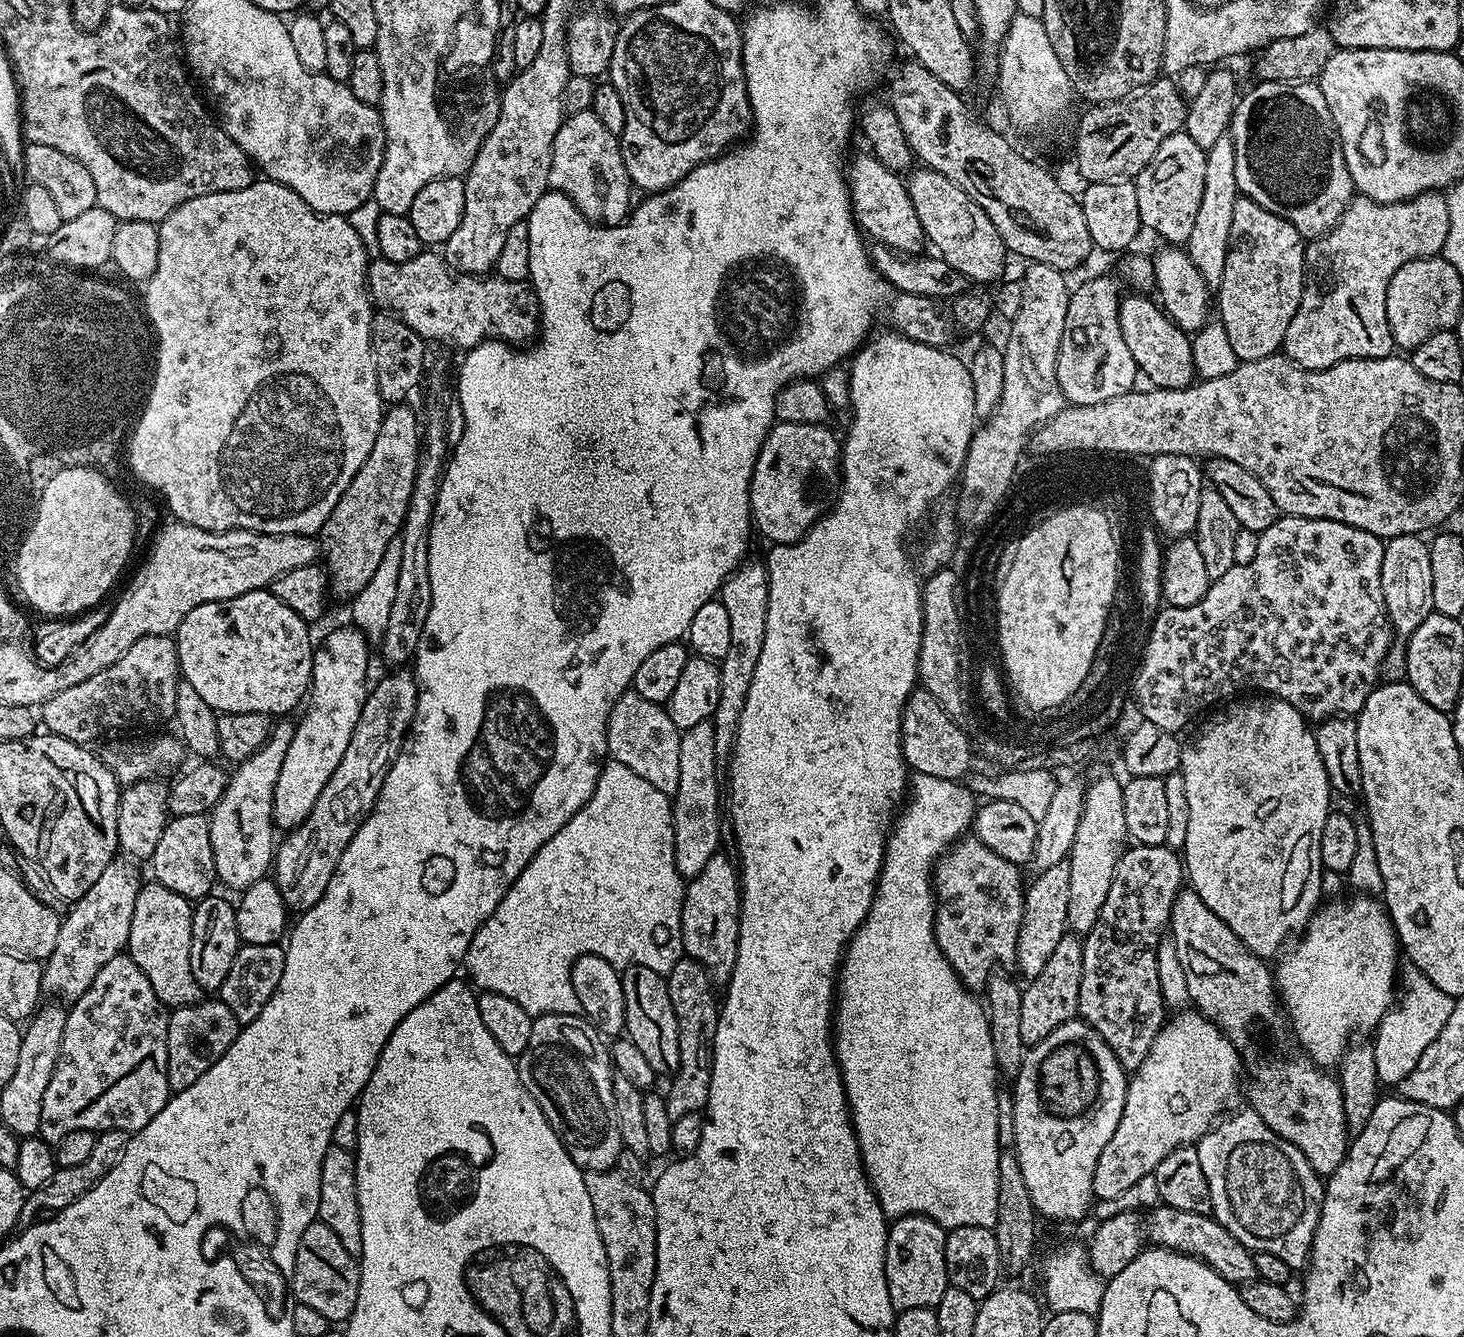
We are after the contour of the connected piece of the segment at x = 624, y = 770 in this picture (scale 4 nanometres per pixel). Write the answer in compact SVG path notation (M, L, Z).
M608 762L601 767L597 777L595 788L587 802L577 810L574 815L568 819L566 824L552 838L550 842L546 842L538 850L538 854L532 856L532 861L524 867L522 872L518 874L518 878L508 887L508 893L502 898L502 902L498 902L498 906L494 910L494 914L490 914L484 919L484 923L480 925L480 929L474 934L472 944L468 948L468 953L464 956L463 967L468 968L467 979L473 985L481 984L479 987L485 992L493 992L494 994L506 994L506 998L514 998L514 1002L518 1002L518 1006L522 1006L522 1010L526 1010L526 1014L530 1014L533 1018L537 1016L545 1016L546 1014L570 1014L571 1016L581 1015L578 998L575 997L574 986L571 985L571 968L582 955L597 955L598 958L604 958L606 962L613 965L613 967L623 970L632 967L633 964L641 964L647 968L653 968L656 972L663 973L665 970L674 966L674 962L679 960L681 956L685 955L684 943L682 942L682 906L684 905L684 893L686 891L685 881L682 879L680 871L676 869L676 859L674 858L674 826L672 825L672 805L669 797L663 796L658 790L654 790L654 786L650 786L650 782L646 782L646 778L638 778L638 774L634 774L634 770L630 770L626 766L615 762Z

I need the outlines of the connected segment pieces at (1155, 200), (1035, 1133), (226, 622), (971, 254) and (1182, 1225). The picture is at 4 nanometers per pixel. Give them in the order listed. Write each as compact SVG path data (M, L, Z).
M1181 130L1170 134L1162 142L1162 146L1158 146L1152 162L1147 164L1134 177L1141 225L1147 231L1149 228L1150 231L1157 232L1162 239L1168 240L1164 242L1167 242L1169 245L1187 245L1190 238L1190 230L1194 230L1194 218L1198 218L1198 206L1202 206L1202 194L1204 193L1204 179L1206 178L1205 155L1205 149L1200 148L1198 142L1194 142L1194 138L1190 138L1187 132Z
M1073 1018L1058 1026L1042 1042L1025 1051L1020 1069L1015 1073L1016 1090L1012 1095L1010 1130L1016 1135L1014 1149L1034 1208L1058 1220L1080 1220L1089 1214L1093 1203L1092 1179L1098 1158L1106 1142L1114 1138L1122 1110L1126 1106L1129 1077L1114 1050L1087 1022Z
M271 590L194 606L174 633L179 675L190 682L217 713L266 712L272 718L283 717L303 696L305 699L312 683L314 643L308 637L308 628L306 621Z
M916 166L906 176L908 194L927 243L932 243L938 256L969 281L999 281L1004 270L1006 249L998 230L994 230L994 222L990 222L986 210L982 210L966 190L962 190L959 182L943 174L932 166Z
M1167 1206L1157 1207L1154 1213L1156 1214L1152 1218L1152 1226L1150 1222L1150 1240L1152 1238L1153 1245L1167 1246L1173 1250L1193 1254L1205 1264L1211 1265L1222 1278L1237 1286L1250 1284L1257 1279L1255 1255L1211 1215Z

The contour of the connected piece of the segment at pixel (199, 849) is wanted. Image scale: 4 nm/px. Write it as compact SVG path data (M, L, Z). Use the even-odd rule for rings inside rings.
M207 815L173 816L162 830L162 838L158 838L158 846L154 846L154 854L150 858L155 883L174 890L174 894L185 896L190 902L199 902L213 891L212 884L217 883L214 866L214 850L210 846L210 826Z

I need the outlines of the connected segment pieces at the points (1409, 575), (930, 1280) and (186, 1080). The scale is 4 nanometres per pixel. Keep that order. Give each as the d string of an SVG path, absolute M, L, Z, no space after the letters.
M1421 535L1389 537L1382 558L1382 592L1389 623L1397 632L1411 634L1430 616L1433 606L1433 575L1430 571L1429 543Z
M921 1214L899 1217L889 1227L882 1266L886 1270L886 1282L893 1309L900 1312L915 1308L935 1309L942 1294L950 1287L944 1253L945 1235L943 1226Z
M201 998L194 1004L171 1009L168 1018L168 1087L173 1093L194 1086L238 1038L242 1025L218 998Z

